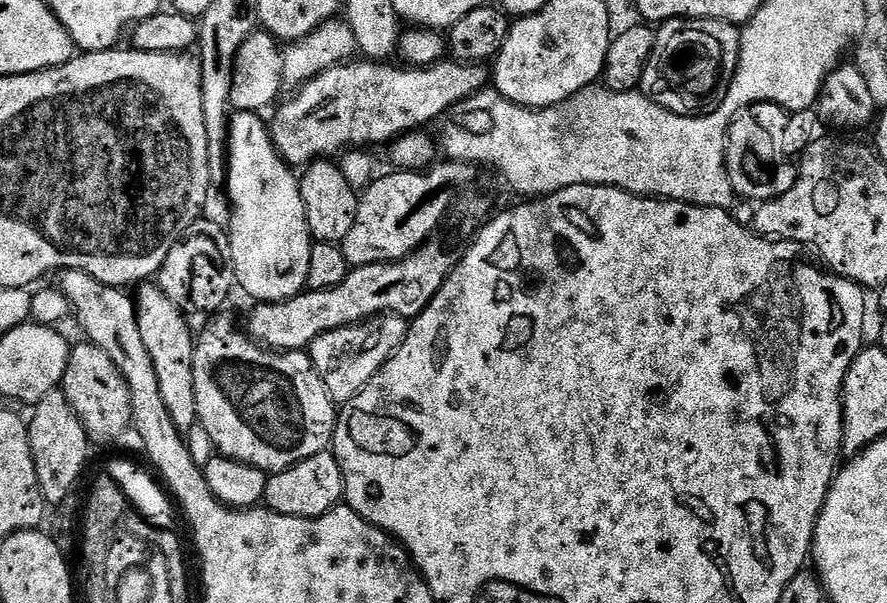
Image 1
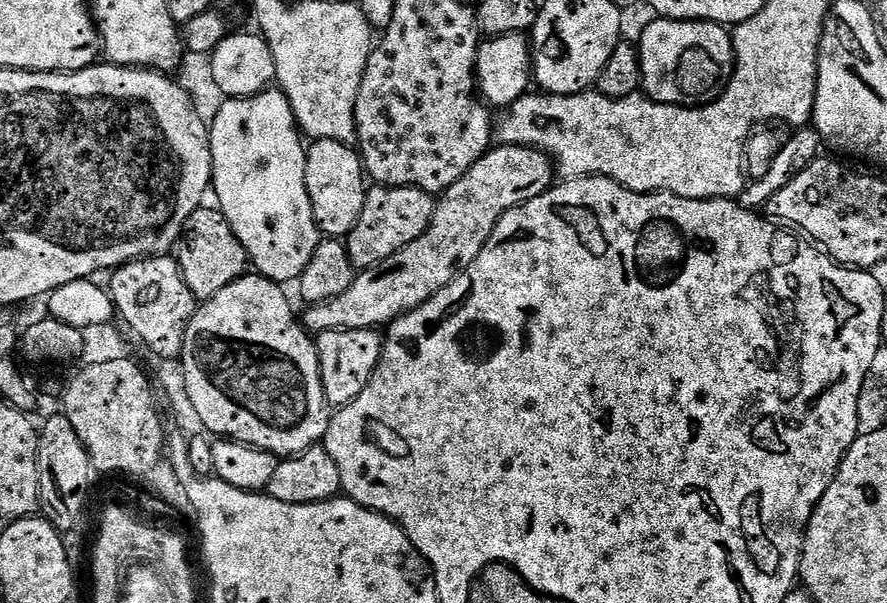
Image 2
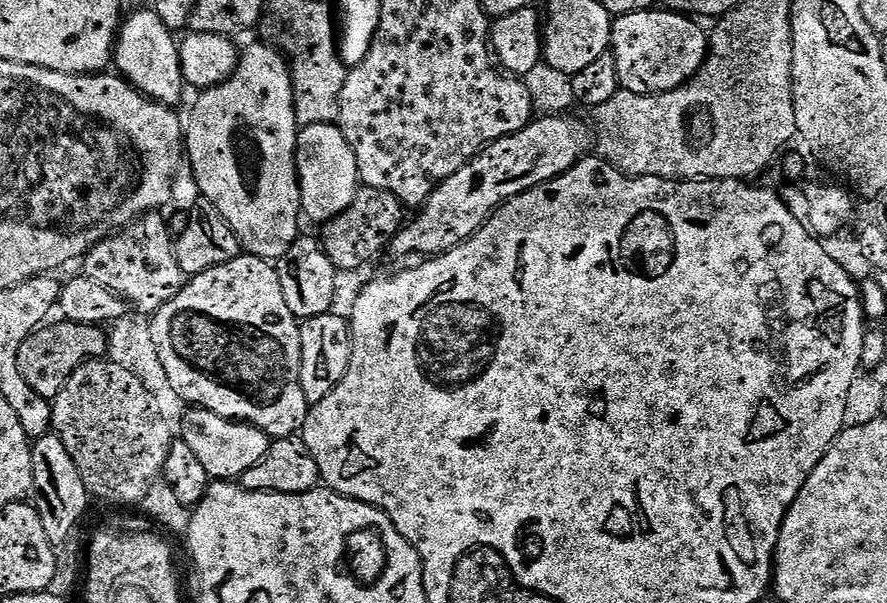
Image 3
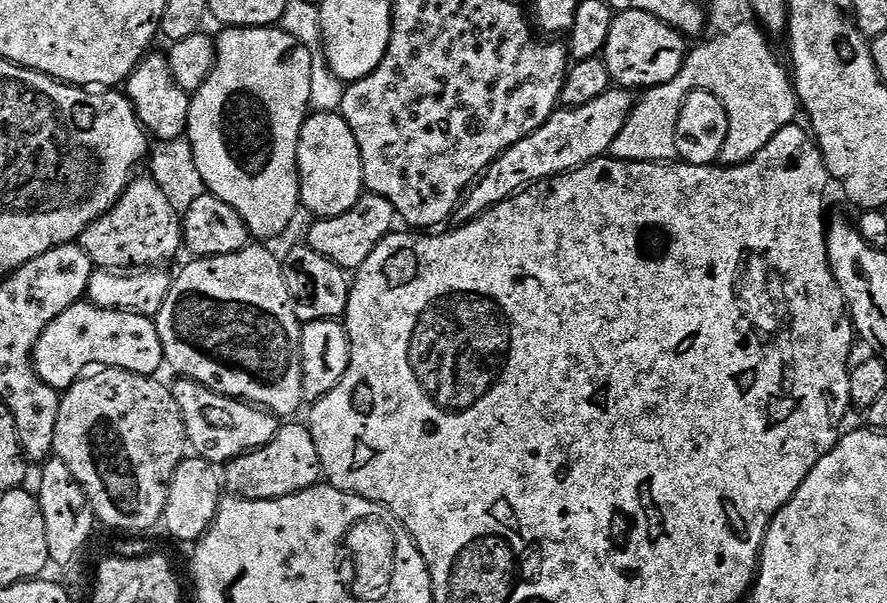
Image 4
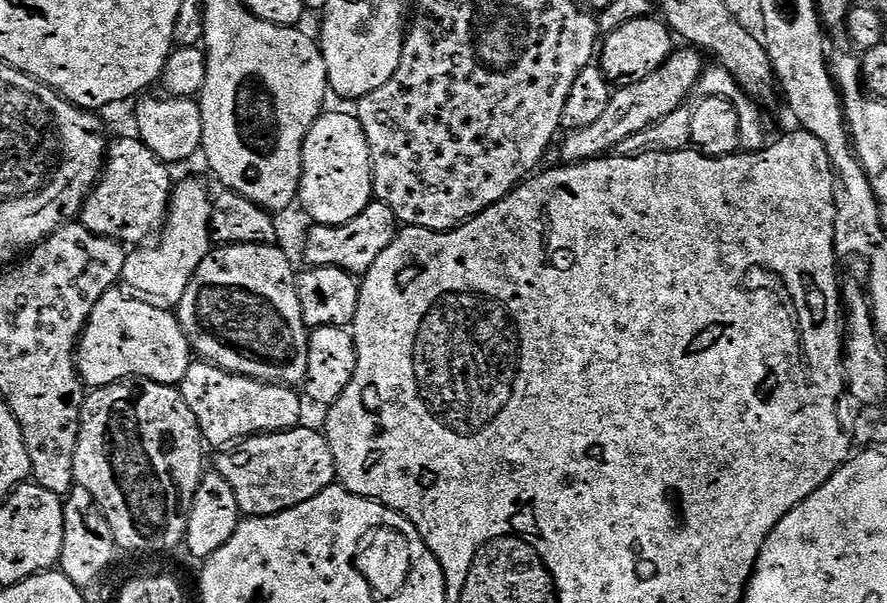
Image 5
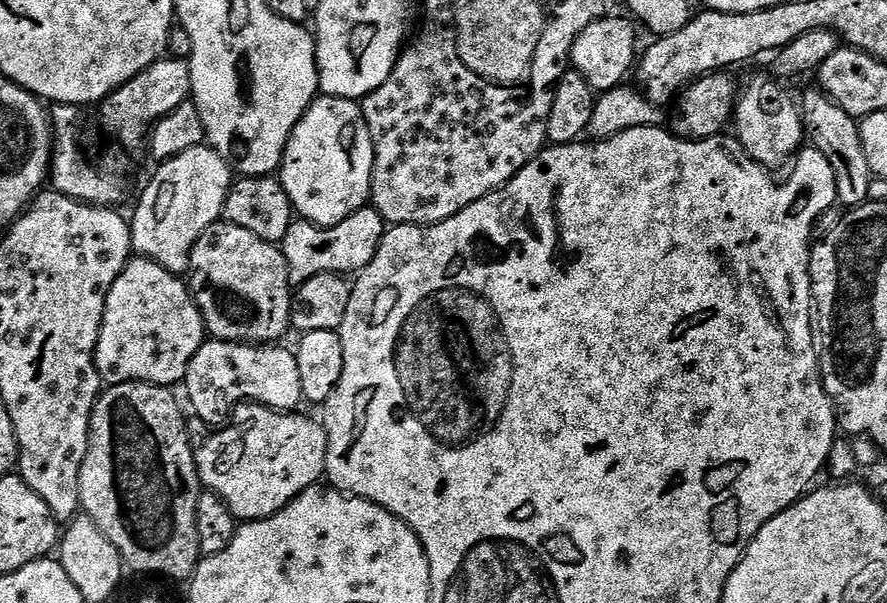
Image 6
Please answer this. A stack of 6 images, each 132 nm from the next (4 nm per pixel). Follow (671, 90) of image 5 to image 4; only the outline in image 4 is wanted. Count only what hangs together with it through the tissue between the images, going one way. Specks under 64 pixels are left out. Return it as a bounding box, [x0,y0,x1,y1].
[458,86,634,218]

